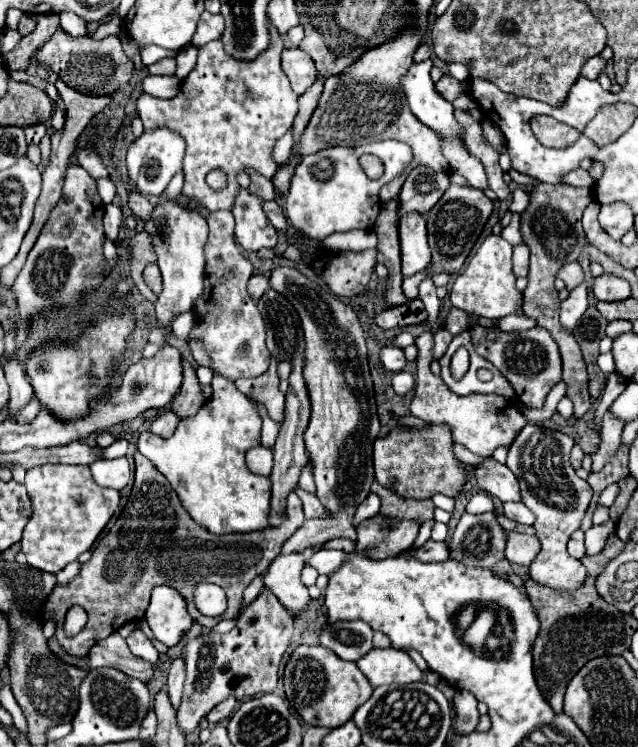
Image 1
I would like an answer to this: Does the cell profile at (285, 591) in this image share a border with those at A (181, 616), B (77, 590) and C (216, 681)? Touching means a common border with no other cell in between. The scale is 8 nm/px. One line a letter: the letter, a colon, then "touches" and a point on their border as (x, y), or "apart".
A: apart
B: touches (269, 564)
C: touches (279, 600)

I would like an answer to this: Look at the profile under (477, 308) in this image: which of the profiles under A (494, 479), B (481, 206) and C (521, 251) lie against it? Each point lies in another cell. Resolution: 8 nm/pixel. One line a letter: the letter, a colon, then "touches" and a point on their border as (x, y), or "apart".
A: apart
B: touches (461, 269)
C: touches (512, 263)

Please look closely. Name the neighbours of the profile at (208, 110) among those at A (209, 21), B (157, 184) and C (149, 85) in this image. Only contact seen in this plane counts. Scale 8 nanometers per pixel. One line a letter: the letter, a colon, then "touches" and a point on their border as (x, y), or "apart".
A: touches (211, 40)
B: touches (175, 134)
C: touches (164, 98)

